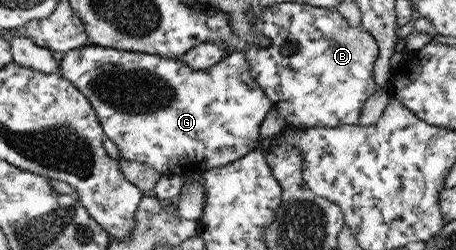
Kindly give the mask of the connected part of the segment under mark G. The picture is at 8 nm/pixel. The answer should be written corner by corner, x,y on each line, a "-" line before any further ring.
88,45
66,52
59,65
61,74
65,78
68,78
68,81
88,98
88,101
92,104
94,110
96,110
102,131
108,136
108,139
112,139
116,143
120,159
143,163
152,167
152,169
156,169
161,174
202,175
208,169
228,165
228,163
244,157
247,153
258,148
261,123
264,121
266,113
273,107
270,98
253,81
252,75
250,75
250,63
248,63
242,47
230,53
230,55
225,55
222,60
216,63
216,65
212,65
210,69
200,69
200,71
194,71
194,69
188,67
181,59
164,59
164,57
158,55
100,47
98,45

